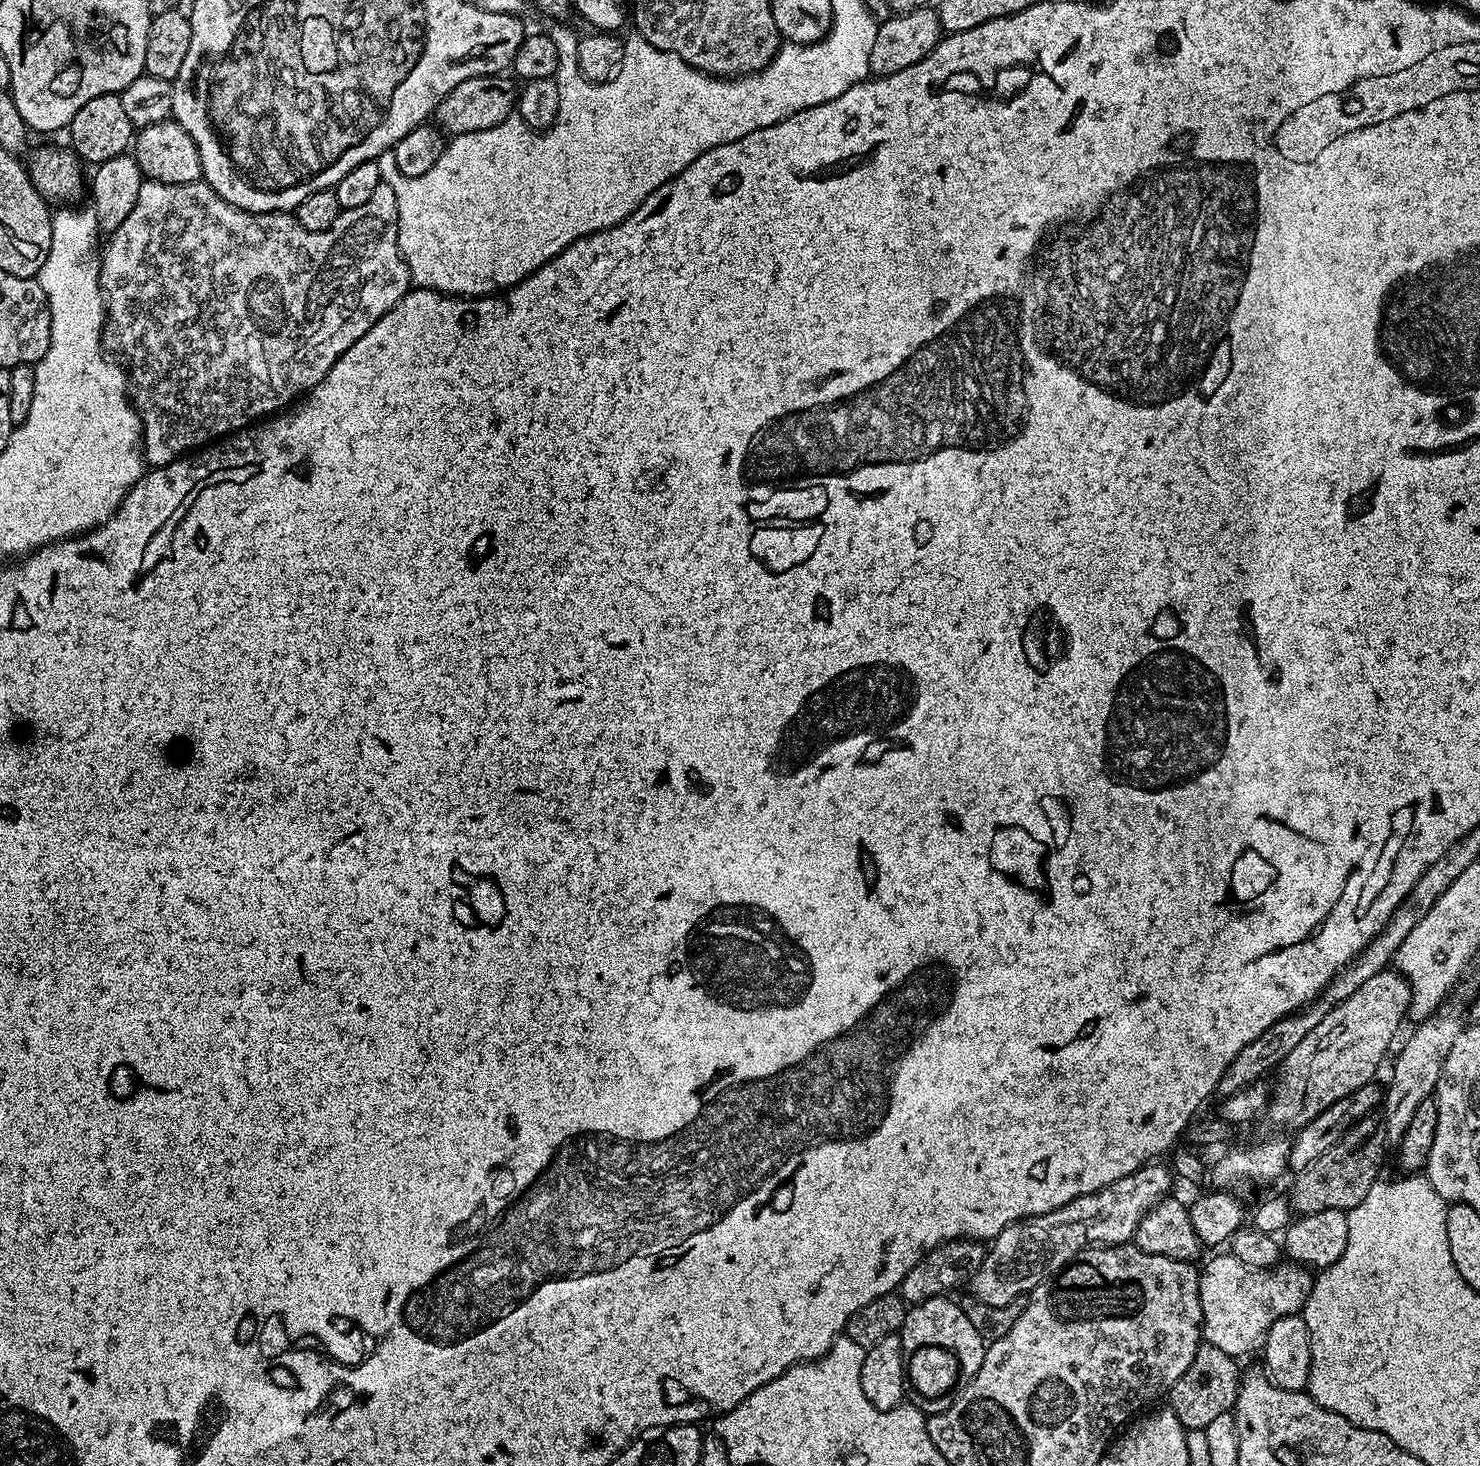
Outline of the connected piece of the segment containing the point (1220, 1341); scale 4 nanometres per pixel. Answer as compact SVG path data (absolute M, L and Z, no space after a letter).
M1225 1252L1220 1256L1214 1257L1206 1266L1202 1268L1201 1278L1200 1278L1200 1304L1203 1306L1203 1316L1204 1323L1202 1325L1202 1336L1203 1339L1214 1346L1218 1346L1220 1350L1224 1353L1228 1353L1231 1356L1235 1356L1237 1358L1242 1358L1246 1352L1255 1348L1260 1343L1263 1343L1264 1338L1268 1335L1269 1328L1273 1326L1274 1322L1278 1320L1278 1318L1286 1317L1285 1312L1276 1312L1276 1300L1280 1300L1280 1284L1276 1284L1276 1274L1272 1269L1270 1271L1266 1271L1263 1268L1252 1268L1246 1266L1244 1262L1242 1262L1237 1256L1233 1256L1230 1252Z

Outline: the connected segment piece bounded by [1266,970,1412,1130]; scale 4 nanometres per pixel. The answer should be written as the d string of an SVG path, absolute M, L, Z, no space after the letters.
M1389 970L1389 972L1376 972L1373 976L1366 977L1365 980L1341 1002L1341 1004L1337 1004L1337 1002L1333 1003L1329 1012L1322 1018L1322 1022L1319 1022L1314 1030L1306 1034L1306 1038L1302 1039L1302 1042L1300 1042L1298 1046L1295 1046L1294 1050L1286 1054L1284 1060L1279 1065L1278 1073L1280 1072L1280 1081L1278 1081L1277 1084L1275 1082L1274 1087L1271 1089L1271 1100L1268 1103L1266 1119L1268 1118L1269 1122L1276 1128L1292 1128L1291 1130L1299 1130L1304 1124L1310 1123L1320 1112L1326 1110L1330 1106L1334 1106L1334 1102L1338 1102L1342 1098L1353 1095L1362 1086L1373 1083L1374 1077L1372 1077L1372 1075L1379 1070L1380 1063L1383 1062L1384 1055L1387 1054L1388 1047L1391 1046L1392 1039L1395 1038L1396 1031L1400 1028L1400 1023L1405 1023L1411 1001L1412 987L1408 984L1408 979L1395 970Z

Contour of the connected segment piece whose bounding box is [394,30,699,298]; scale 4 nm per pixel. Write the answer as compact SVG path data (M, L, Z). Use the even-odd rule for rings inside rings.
M632 30L628 36L625 35L623 41L623 66L614 79L600 84L577 80L578 82L569 84L568 93L562 98L563 102L572 108L572 118L565 119L565 128L578 132L580 142L588 146L588 168L500 168L500 164L492 164L492 152L488 152L490 136L484 136L484 152L472 152L472 164L468 164L468 160L464 160L464 144L468 144L468 140L462 140L456 134L451 137L451 141L447 141L444 153L434 166L430 167L430 170L421 176L403 181L405 184L401 186L400 193L396 196L397 218L395 217L394 220L396 243L400 245L400 253L408 263L415 287L433 288L435 292L451 294L457 298L479 298L489 294L503 293L516 284L520 284L527 276L535 274L542 265L549 264L558 253L569 248L575 240L591 236L593 232L601 232L604 228L611 228L613 224L619 224L624 217L635 214L639 208L644 207L646 198L654 194L654 190L658 190L658 186L662 186L684 169L684 160L688 160L688 156L684 156L684 148L676 148L676 152L672 152L672 168L668 168L668 172L664 172L664 162L660 162L660 158L668 156L668 148L664 148L664 136L690 136L692 124L696 124L686 112L674 112L672 104L696 102L696 73L699 68L688 72L692 65L669 49L653 46L638 30Z

